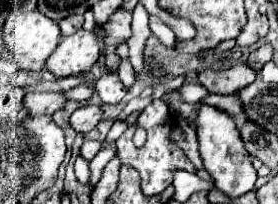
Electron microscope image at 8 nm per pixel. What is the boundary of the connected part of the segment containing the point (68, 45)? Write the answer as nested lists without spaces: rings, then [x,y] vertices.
[[[79,29],[71,37],[63,37],[57,49],[49,55],[45,67],[55,77],[71,77],[87,73],[99,59],[101,47],[95,33]]]

